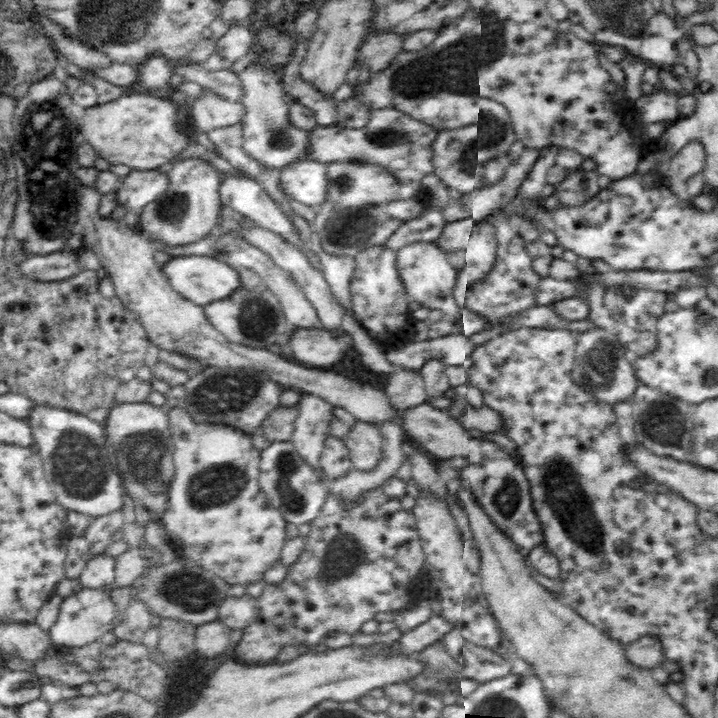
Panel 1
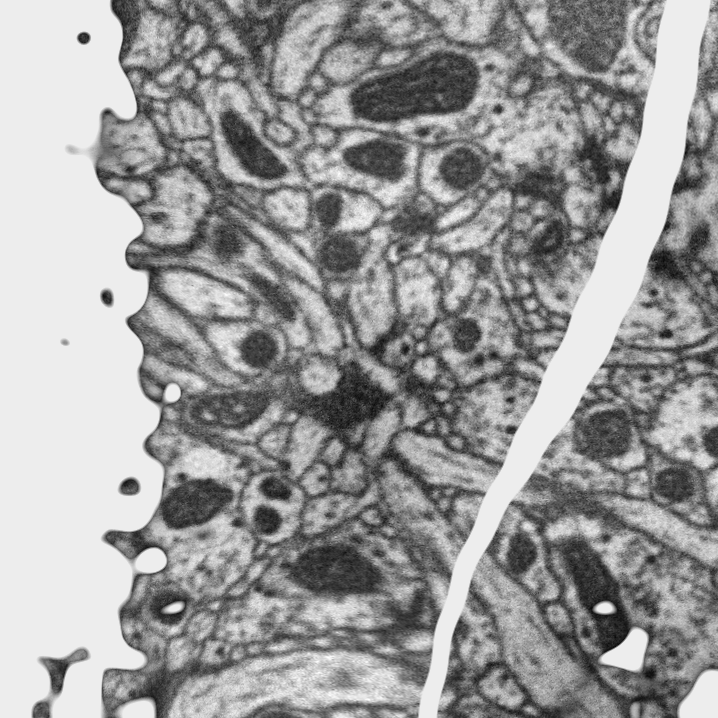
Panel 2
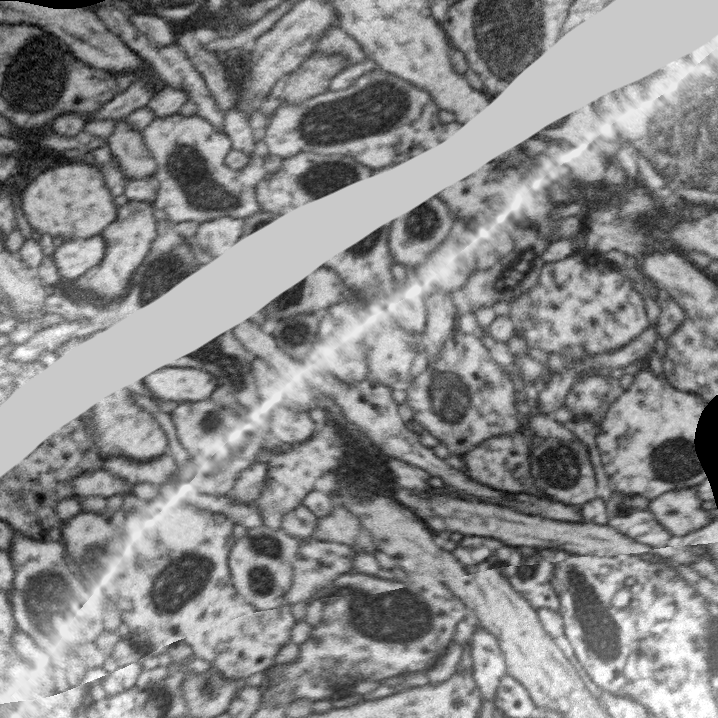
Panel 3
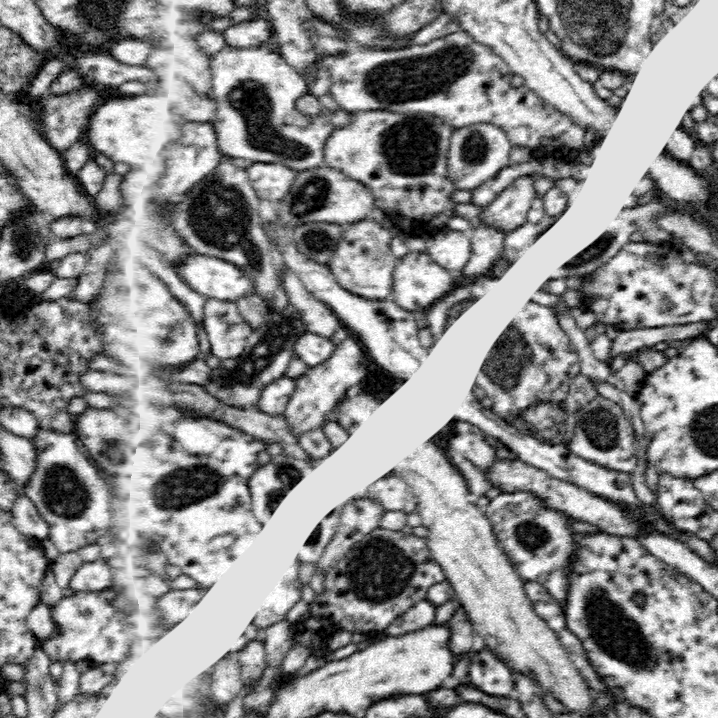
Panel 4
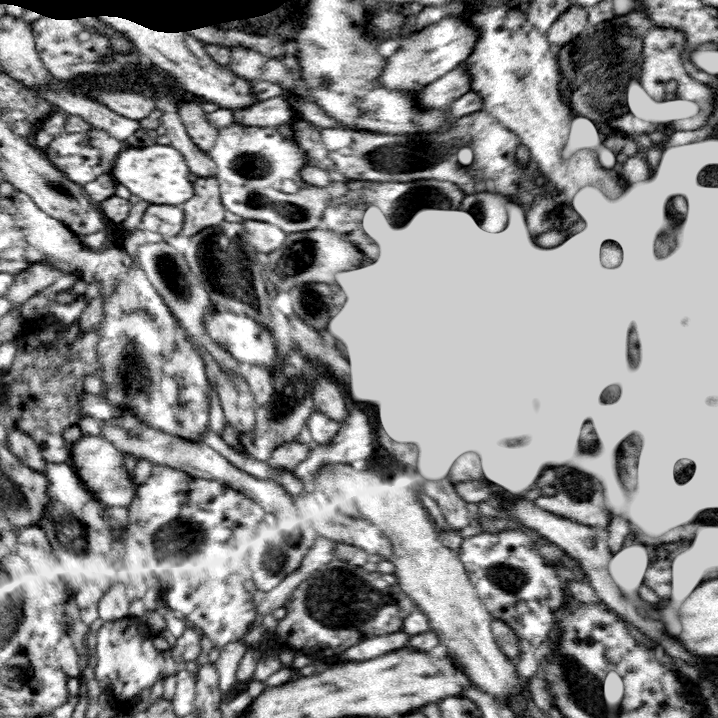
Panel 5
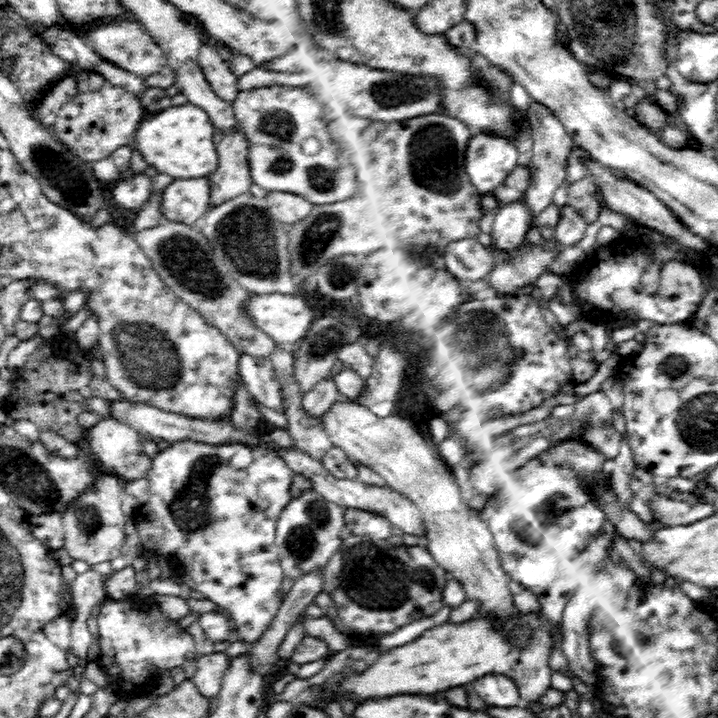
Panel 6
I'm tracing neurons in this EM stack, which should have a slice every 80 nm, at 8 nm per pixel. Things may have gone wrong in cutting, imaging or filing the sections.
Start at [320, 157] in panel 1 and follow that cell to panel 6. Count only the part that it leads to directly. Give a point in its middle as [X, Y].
[417, 168]

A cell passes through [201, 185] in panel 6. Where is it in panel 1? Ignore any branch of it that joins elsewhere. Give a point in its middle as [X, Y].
[140, 188]

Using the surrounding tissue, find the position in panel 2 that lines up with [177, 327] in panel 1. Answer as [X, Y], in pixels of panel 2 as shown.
[161, 335]

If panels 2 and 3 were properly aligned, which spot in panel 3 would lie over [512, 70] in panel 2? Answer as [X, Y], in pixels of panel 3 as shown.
[447, 96]

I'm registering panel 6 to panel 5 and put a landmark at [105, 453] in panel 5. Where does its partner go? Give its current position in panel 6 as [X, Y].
[126, 433]

